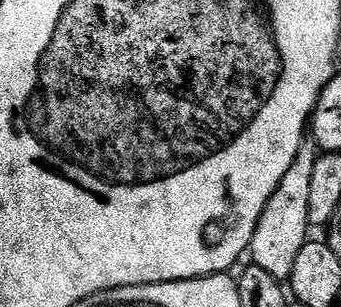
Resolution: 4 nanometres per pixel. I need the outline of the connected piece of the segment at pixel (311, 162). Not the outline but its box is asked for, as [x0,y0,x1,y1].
[249,146,316,282]

